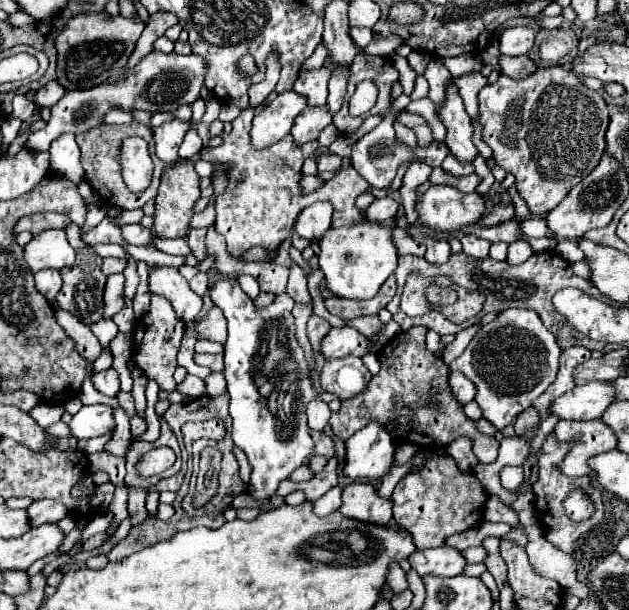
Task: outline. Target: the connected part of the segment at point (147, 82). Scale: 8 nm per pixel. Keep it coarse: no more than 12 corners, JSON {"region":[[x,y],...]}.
{"region":[[150,51],[116,81],[68,91],[26,139],[48,151],[114,109],[174,113],[204,85],[202,57]]}

